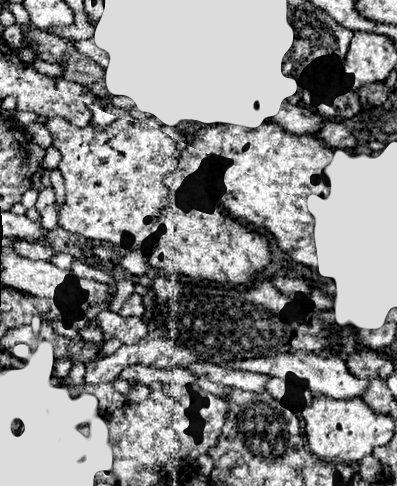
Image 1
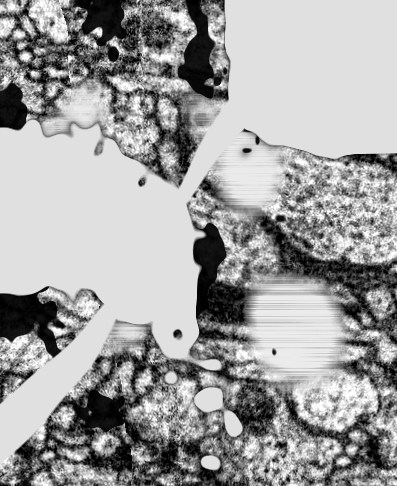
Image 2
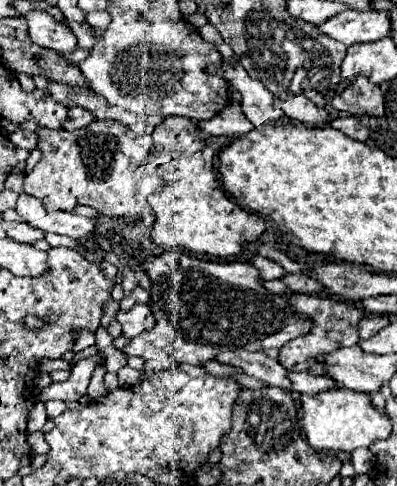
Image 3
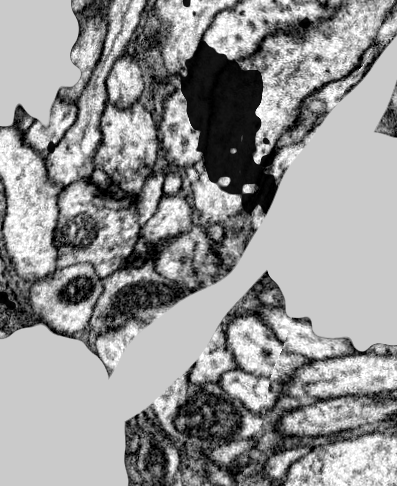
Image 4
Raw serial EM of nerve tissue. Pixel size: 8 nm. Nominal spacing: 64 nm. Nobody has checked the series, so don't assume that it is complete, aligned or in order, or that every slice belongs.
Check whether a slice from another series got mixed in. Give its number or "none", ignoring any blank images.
4

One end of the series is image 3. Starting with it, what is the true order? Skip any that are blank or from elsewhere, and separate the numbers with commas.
3, 1, 2

